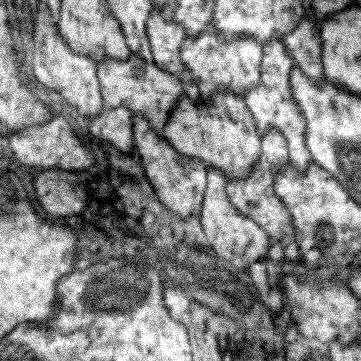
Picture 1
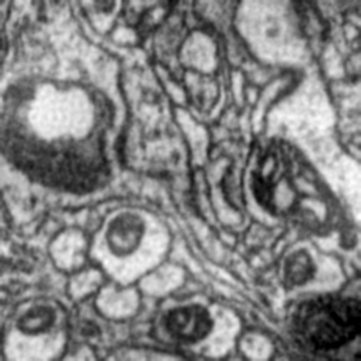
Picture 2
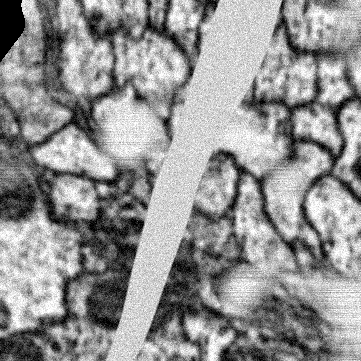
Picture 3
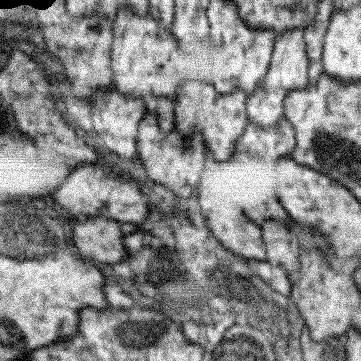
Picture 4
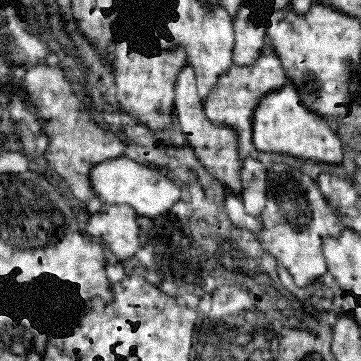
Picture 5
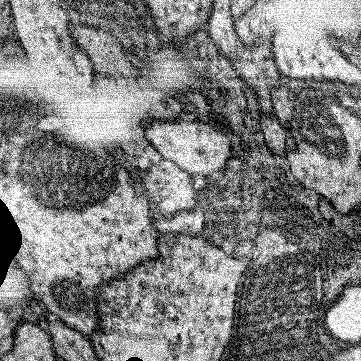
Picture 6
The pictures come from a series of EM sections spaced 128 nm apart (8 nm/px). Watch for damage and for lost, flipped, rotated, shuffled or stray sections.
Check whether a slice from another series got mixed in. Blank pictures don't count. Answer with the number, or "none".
2

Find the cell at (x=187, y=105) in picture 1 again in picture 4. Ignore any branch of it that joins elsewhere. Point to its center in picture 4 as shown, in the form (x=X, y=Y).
(x=222, y=119)

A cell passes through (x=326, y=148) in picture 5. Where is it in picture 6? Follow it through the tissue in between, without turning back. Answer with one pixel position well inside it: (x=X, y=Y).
(x=307, y=51)

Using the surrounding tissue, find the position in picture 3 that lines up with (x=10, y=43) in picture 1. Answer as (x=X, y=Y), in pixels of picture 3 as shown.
(x=30, y=55)

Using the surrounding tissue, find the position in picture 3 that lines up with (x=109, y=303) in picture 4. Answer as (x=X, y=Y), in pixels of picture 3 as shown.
(x=93, y=270)

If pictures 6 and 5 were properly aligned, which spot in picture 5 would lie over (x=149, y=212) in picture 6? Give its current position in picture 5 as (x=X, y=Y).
(x=109, y=261)

